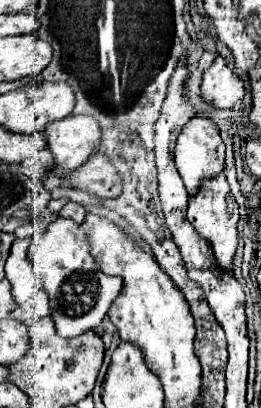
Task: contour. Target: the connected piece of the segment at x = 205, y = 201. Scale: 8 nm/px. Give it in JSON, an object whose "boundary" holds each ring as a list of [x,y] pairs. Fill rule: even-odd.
{"boundary":[[[224,172],[216,174],[216,178],[210,178],[204,184],[200,184],[198,192],[190,198],[190,204],[188,204],[188,222],[196,228],[196,232],[202,238],[206,238],[212,244],[216,262],[222,268],[232,268],[232,258],[234,258],[236,244],[238,244],[238,234],[236,234],[238,204],[234,200],[234,196],[230,194]]]}

